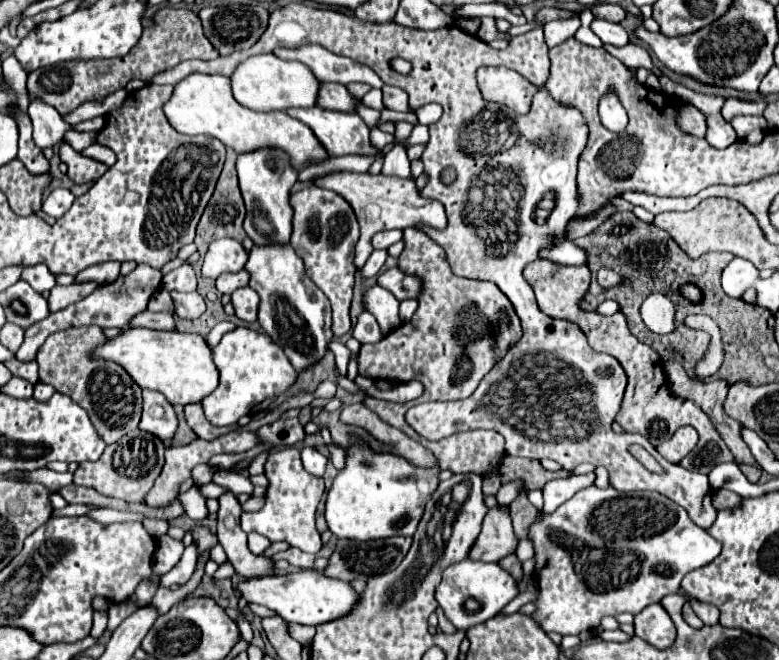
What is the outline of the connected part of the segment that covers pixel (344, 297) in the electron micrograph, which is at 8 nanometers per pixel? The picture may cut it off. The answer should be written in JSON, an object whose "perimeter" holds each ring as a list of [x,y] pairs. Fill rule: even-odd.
{"perimeter":[[[309,186],[293,194],[291,208],[295,212],[291,244],[295,252],[303,258],[309,278],[331,300],[331,308],[333,308],[331,330],[333,330],[333,336],[339,338],[351,328],[349,304],[353,296],[353,278],[355,278],[353,256],[355,256],[355,242],[359,238],[359,224],[355,220],[353,208],[339,194],[317,188],[317,186]]]}

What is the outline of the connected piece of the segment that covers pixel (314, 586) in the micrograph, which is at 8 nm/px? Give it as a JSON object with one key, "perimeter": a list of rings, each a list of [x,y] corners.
{"perimeter":[[[299,570],[283,576],[249,578],[239,584],[239,592],[249,604],[263,604],[287,622],[305,626],[317,626],[321,622],[333,622],[333,618],[343,618],[349,614],[349,610],[353,610],[353,606],[357,606],[359,598],[349,582],[327,578],[319,570]]]}

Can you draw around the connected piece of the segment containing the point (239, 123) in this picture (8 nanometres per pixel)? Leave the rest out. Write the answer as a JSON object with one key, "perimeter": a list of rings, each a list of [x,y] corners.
{"perimeter":[[[199,72],[185,76],[179,84],[175,84],[175,90],[169,102],[165,102],[163,110],[165,110],[165,118],[177,132],[187,134],[187,136],[209,134],[221,140],[225,146],[233,148],[237,154],[251,152],[257,148],[267,148],[267,146],[279,146],[291,156],[293,166],[299,170],[309,160],[327,158],[325,148],[303,122],[291,118],[285,112],[275,110],[269,114],[261,114],[261,112],[241,106],[231,94],[227,76],[219,76],[219,74],[209,76],[209,74],[199,74]]]}

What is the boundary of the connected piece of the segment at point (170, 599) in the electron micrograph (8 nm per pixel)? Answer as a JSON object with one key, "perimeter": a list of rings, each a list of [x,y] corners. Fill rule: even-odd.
{"perimeter":[[[210,551],[204,552],[198,558],[195,572],[185,586],[179,587],[177,590],[170,590],[164,586],[159,585],[157,592],[150,601],[157,610],[159,615],[167,613],[172,606],[179,603],[186,595],[193,593],[199,585],[203,575],[206,562],[210,559]]]}

